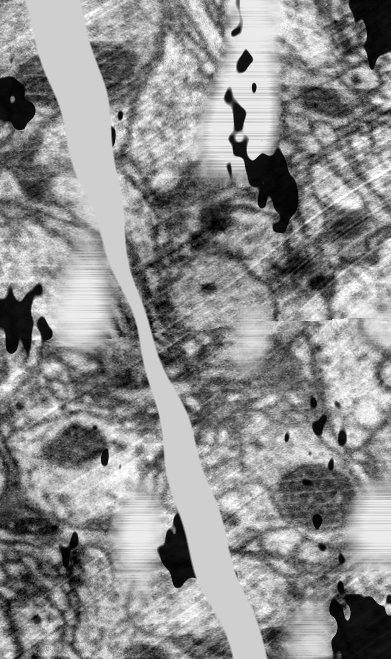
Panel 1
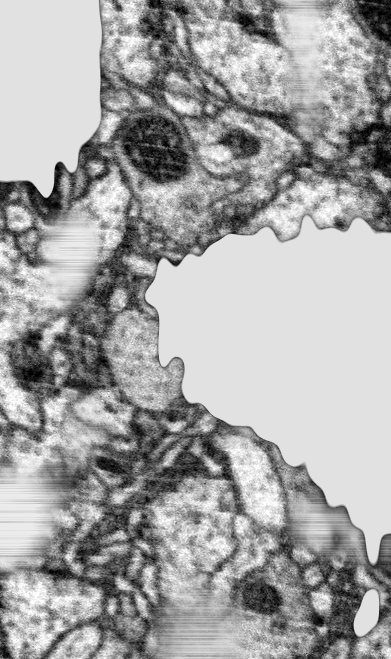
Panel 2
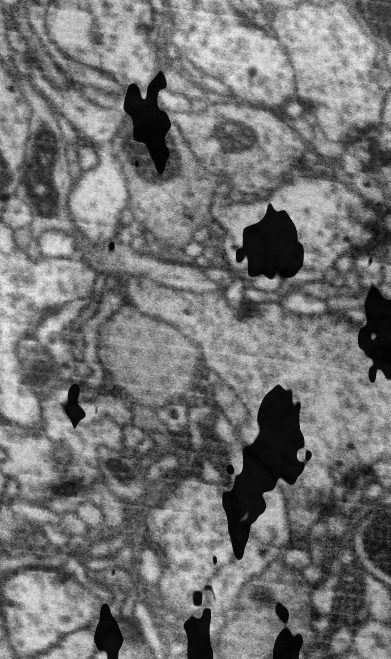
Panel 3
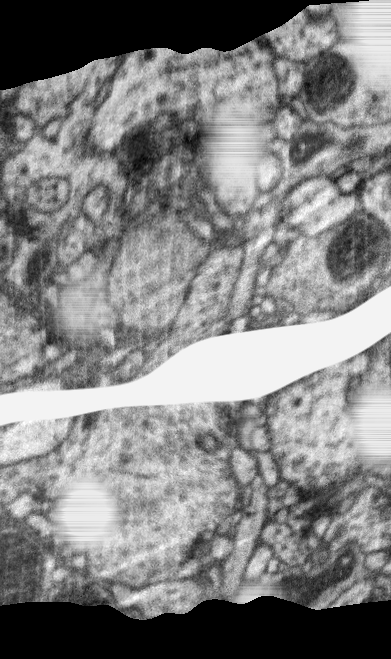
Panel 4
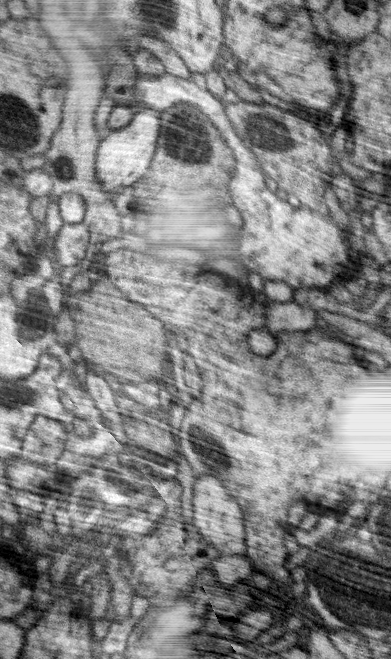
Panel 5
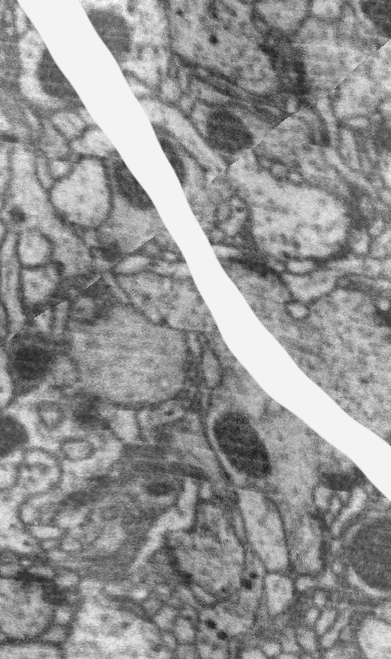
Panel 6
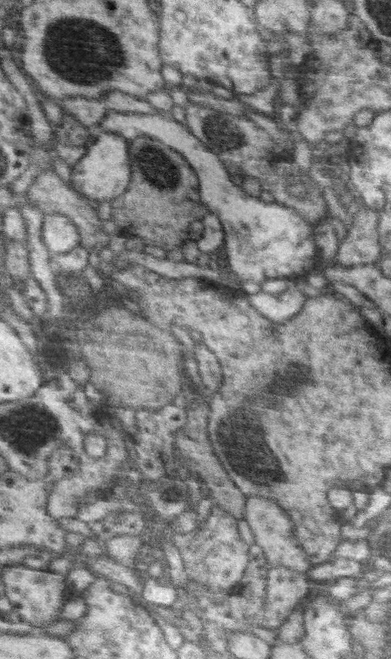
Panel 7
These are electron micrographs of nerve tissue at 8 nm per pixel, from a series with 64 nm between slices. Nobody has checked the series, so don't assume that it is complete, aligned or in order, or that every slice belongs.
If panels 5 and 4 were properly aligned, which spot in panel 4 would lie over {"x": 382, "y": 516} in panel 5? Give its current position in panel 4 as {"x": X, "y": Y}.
{"x": 78, "y": 583}

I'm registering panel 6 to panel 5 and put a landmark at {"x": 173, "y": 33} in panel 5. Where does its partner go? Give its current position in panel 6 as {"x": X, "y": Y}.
{"x": 120, "y": 52}

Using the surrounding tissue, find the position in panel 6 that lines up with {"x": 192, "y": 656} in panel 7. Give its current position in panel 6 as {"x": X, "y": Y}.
{"x": 191, "y": 656}

